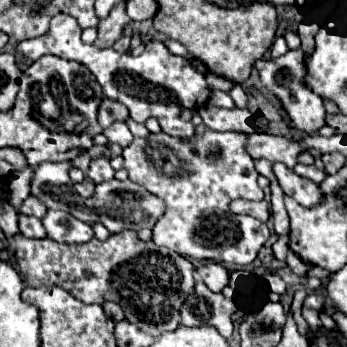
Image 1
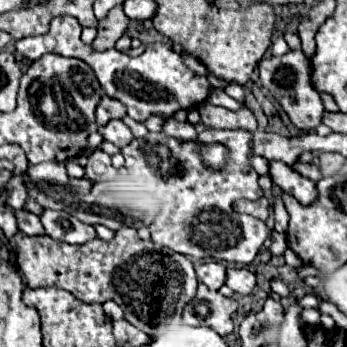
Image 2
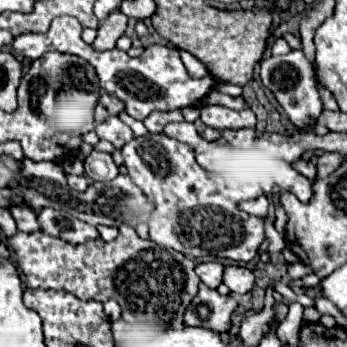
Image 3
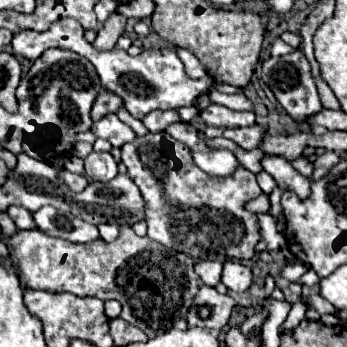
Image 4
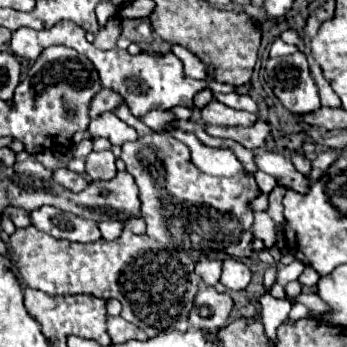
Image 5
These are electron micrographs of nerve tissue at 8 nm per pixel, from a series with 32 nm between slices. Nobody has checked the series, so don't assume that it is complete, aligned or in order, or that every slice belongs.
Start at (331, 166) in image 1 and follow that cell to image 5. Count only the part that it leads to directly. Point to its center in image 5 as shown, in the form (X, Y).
(324, 162)

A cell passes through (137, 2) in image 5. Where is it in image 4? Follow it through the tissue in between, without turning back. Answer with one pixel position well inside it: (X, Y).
(141, 7)

